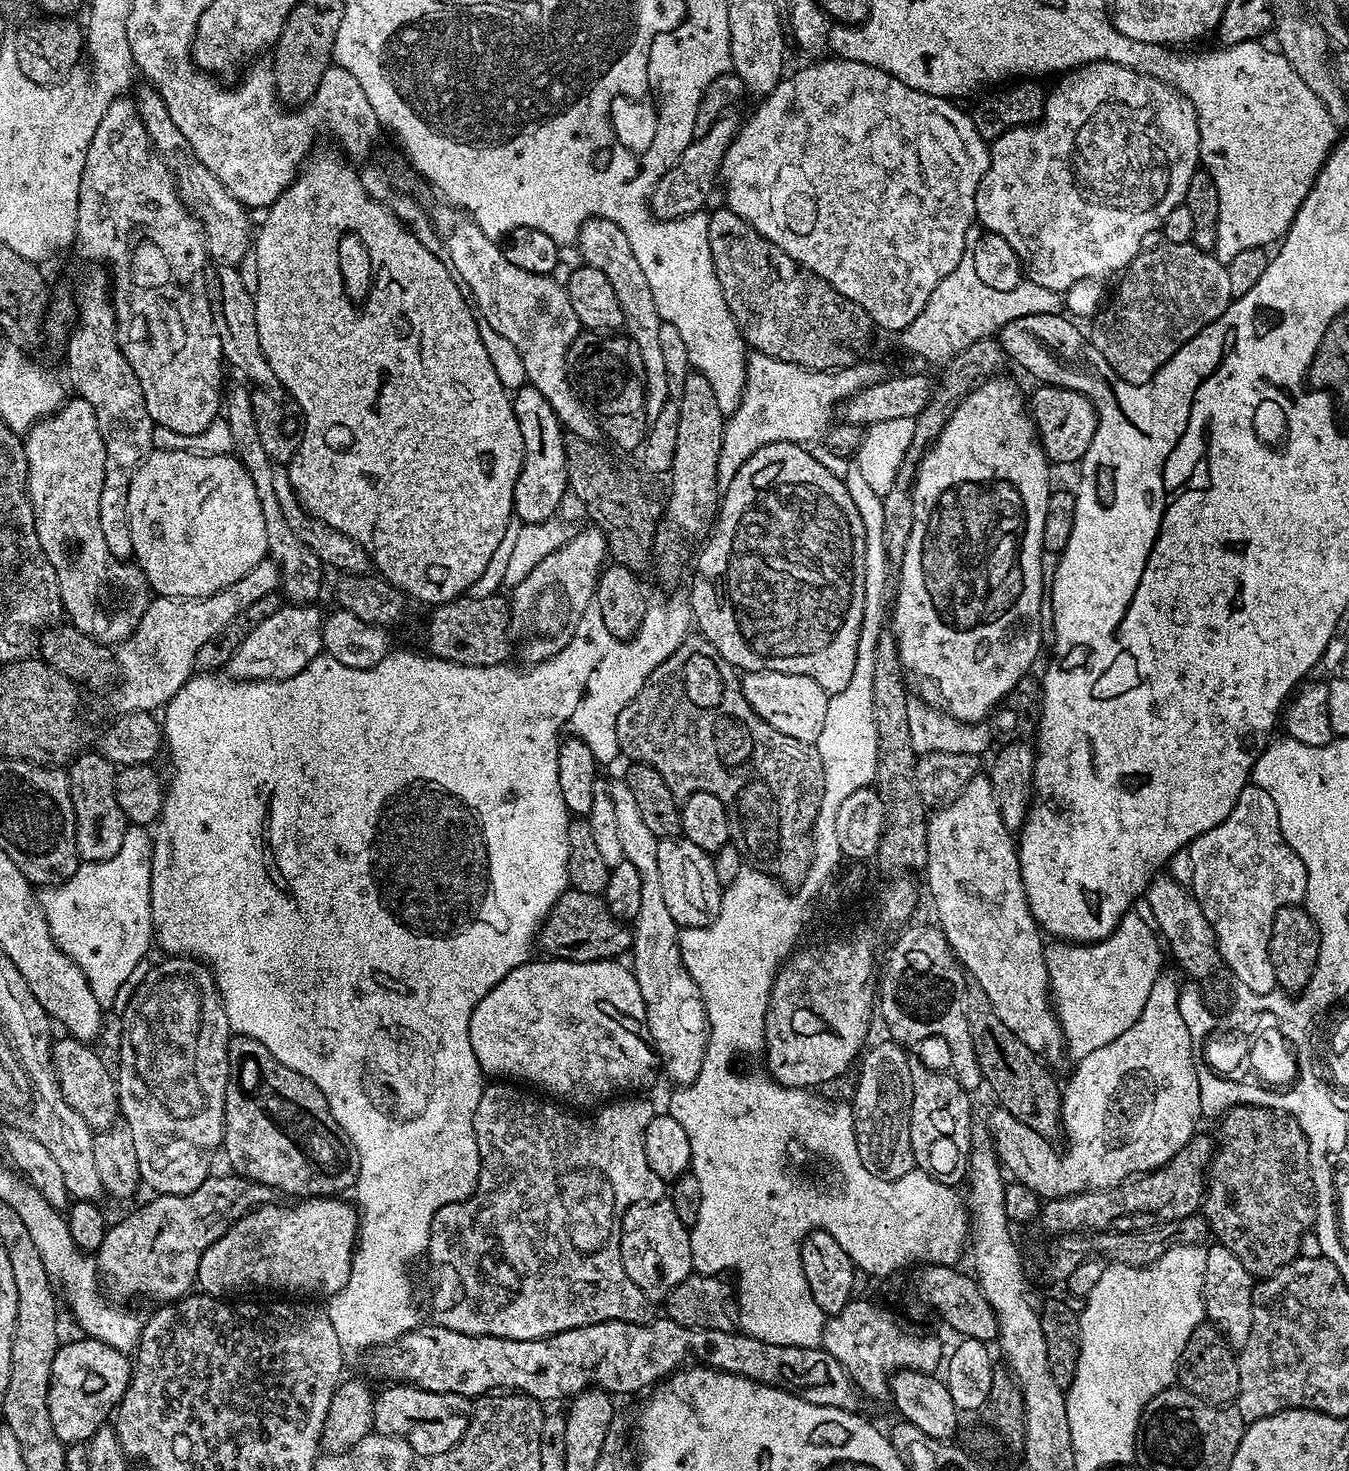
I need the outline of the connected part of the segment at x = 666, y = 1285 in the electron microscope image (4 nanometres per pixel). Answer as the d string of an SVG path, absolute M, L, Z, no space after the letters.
M671 1199L631 1204L620 1218L622 1266L649 1301L663 1301L687 1276L693 1275L690 1228L683 1224Z

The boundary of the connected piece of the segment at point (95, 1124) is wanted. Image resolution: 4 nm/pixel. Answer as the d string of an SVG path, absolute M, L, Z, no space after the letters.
M65 1035L53 1041L52 1067L64 1100L84 1120L84 1125L93 1130L111 1128L117 1123L120 1110L120 1099L116 1093L116 1077L104 1065L104 1060L92 1049L93 1045L87 1041L74 1039Z

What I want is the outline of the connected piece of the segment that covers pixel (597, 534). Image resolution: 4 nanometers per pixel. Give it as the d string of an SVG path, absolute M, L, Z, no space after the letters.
M595 526L585 532L571 535L554 554L546 554L530 574L519 577L510 595L512 614L511 631L518 641L518 648L529 656L529 661L548 660L558 654L574 638L574 630L586 611L594 603L596 584L606 564L608 547L604 535Z

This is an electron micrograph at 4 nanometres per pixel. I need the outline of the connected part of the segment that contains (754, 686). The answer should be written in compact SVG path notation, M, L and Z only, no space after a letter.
M744 672L738 687L744 693L748 708L770 726L774 726L774 730L810 745L815 745L820 739L822 726L826 723L829 693L818 686L814 678L781 672Z

